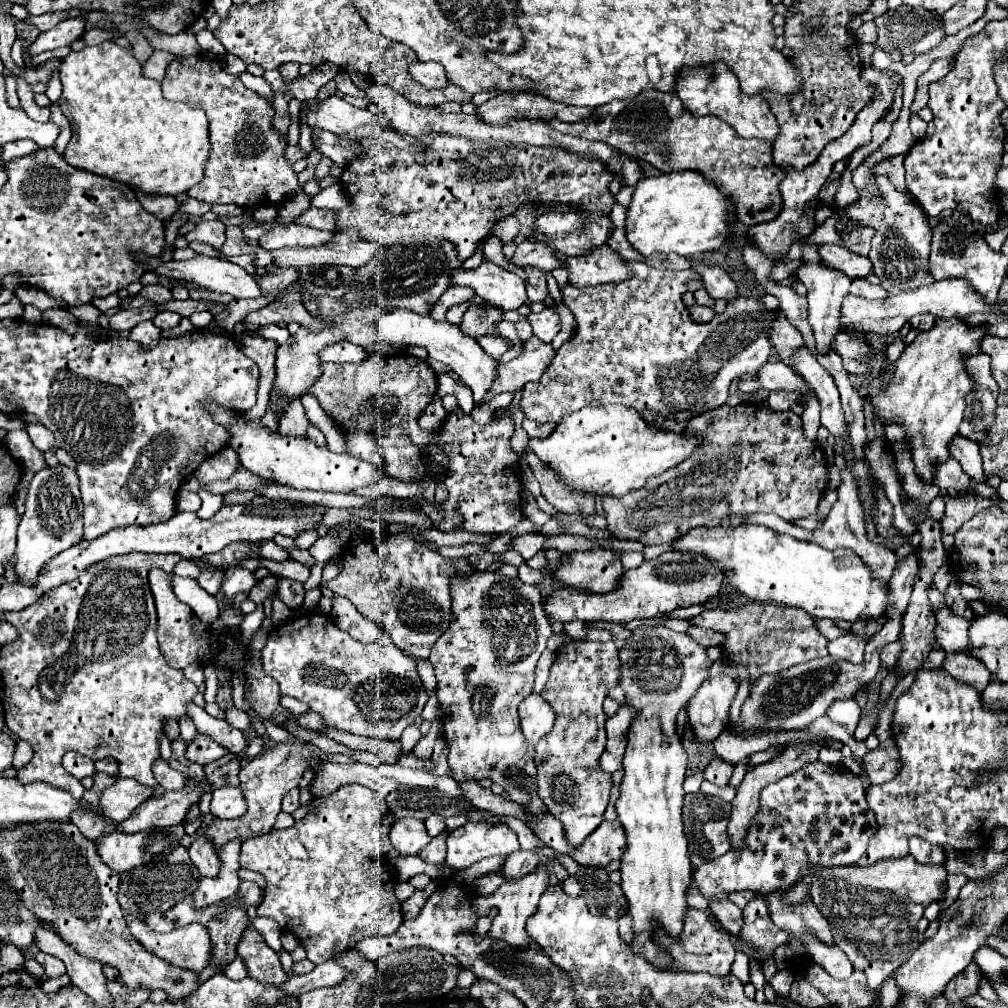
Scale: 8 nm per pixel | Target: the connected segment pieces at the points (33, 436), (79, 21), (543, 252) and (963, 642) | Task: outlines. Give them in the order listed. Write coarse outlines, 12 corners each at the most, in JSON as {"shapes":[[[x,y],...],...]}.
{"shapes":[[[26,424],[32,444],[40,452],[58,446],[44,424]],[[66,18],[28,46],[30,56],[70,46],[84,34],[84,18]],[[522,242],[510,262],[552,272],[562,264],[546,244]],[[934,584],[928,598],[946,652],[968,648],[968,622],[954,616]]]}

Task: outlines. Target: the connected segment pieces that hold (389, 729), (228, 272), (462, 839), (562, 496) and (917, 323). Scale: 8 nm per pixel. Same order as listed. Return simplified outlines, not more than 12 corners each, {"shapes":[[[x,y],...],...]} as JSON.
{"shapes":[[[324,614],[270,632],[262,668],[324,724],[396,742],[416,662]],[[224,258],[144,260],[160,276],[240,298],[262,298],[254,276]],[[466,822],[448,834],[446,866],[464,870],[520,849],[506,824]],[[526,452],[542,496],[558,512],[596,514],[592,496],[564,492],[556,476]],[[920,314],[908,320],[910,328],[918,332],[930,330],[934,318],[930,314]]]}

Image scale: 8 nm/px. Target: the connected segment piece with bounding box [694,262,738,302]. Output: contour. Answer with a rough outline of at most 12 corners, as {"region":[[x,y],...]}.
{"region":[[696,262],[706,292],[718,300],[738,298],[738,286],[720,266]]}

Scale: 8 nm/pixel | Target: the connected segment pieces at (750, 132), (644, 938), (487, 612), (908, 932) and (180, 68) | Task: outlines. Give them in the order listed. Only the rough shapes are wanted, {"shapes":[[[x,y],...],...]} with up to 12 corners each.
{"shapes":[[[716,64],[684,68],[676,96],[696,116],[718,116],[742,138],[774,142],[778,122],[762,96],[744,96]],[[666,626],[624,642],[618,820],[632,950],[670,956],[692,878],[676,714],[706,648]],[[474,570],[430,662],[448,776],[544,814],[518,706],[552,626]],[[912,856],[812,872],[866,990],[914,952],[946,868]],[[176,56],[166,100],[210,120],[188,196],[246,208],[300,190],[272,102],[218,60]]]}

